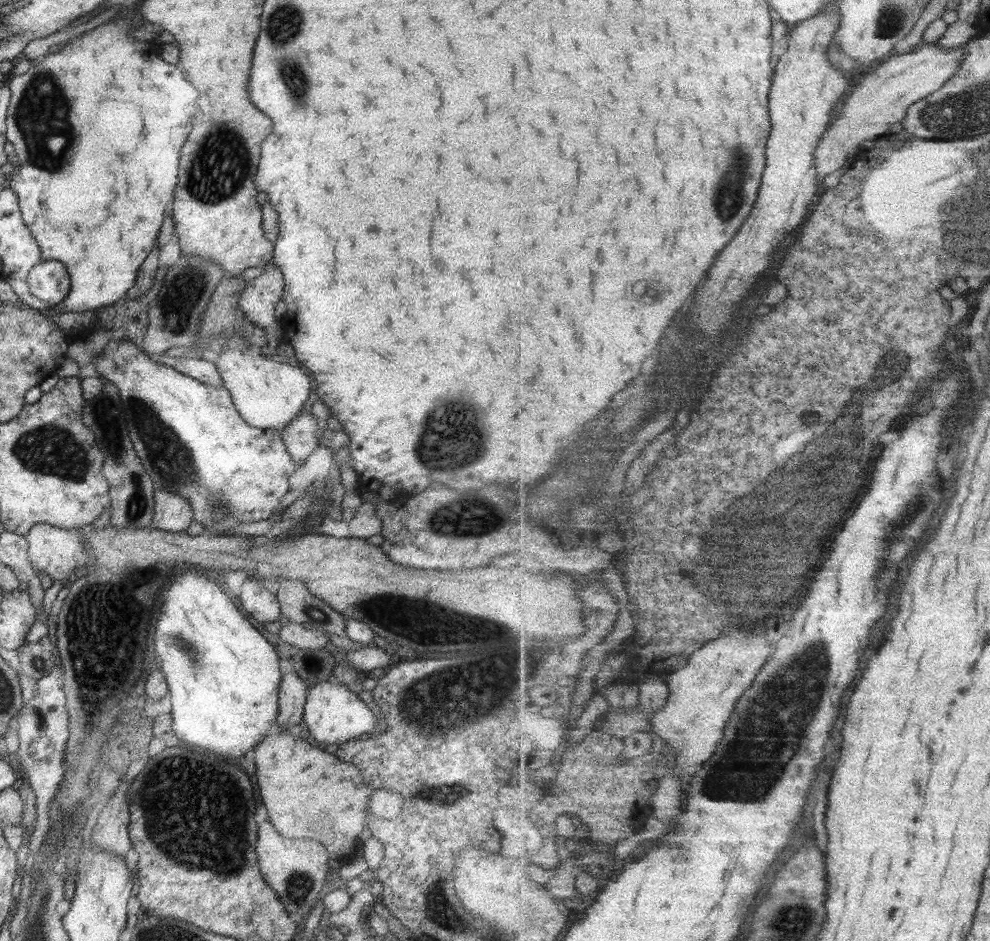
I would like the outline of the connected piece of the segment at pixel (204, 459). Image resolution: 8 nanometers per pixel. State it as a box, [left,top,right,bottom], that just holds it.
[93,339,296,535]

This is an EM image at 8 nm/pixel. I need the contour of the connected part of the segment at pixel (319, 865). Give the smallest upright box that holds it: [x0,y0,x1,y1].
[257,821,330,920]

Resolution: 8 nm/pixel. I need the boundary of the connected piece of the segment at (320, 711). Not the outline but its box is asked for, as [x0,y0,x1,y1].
[302,681,376,745]

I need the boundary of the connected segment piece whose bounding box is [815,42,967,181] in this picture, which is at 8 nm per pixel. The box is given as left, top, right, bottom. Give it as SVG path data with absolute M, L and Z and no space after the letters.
M923 42L909 54L893 54L880 62L847 97L839 118L831 120L828 131L823 135L815 153L818 180L823 181L835 169L839 170L847 162L852 162L853 156L861 152L867 142L889 133L890 124L903 124L911 105L943 88L958 72L965 48L967 43L955 49L943 49L937 42Z

